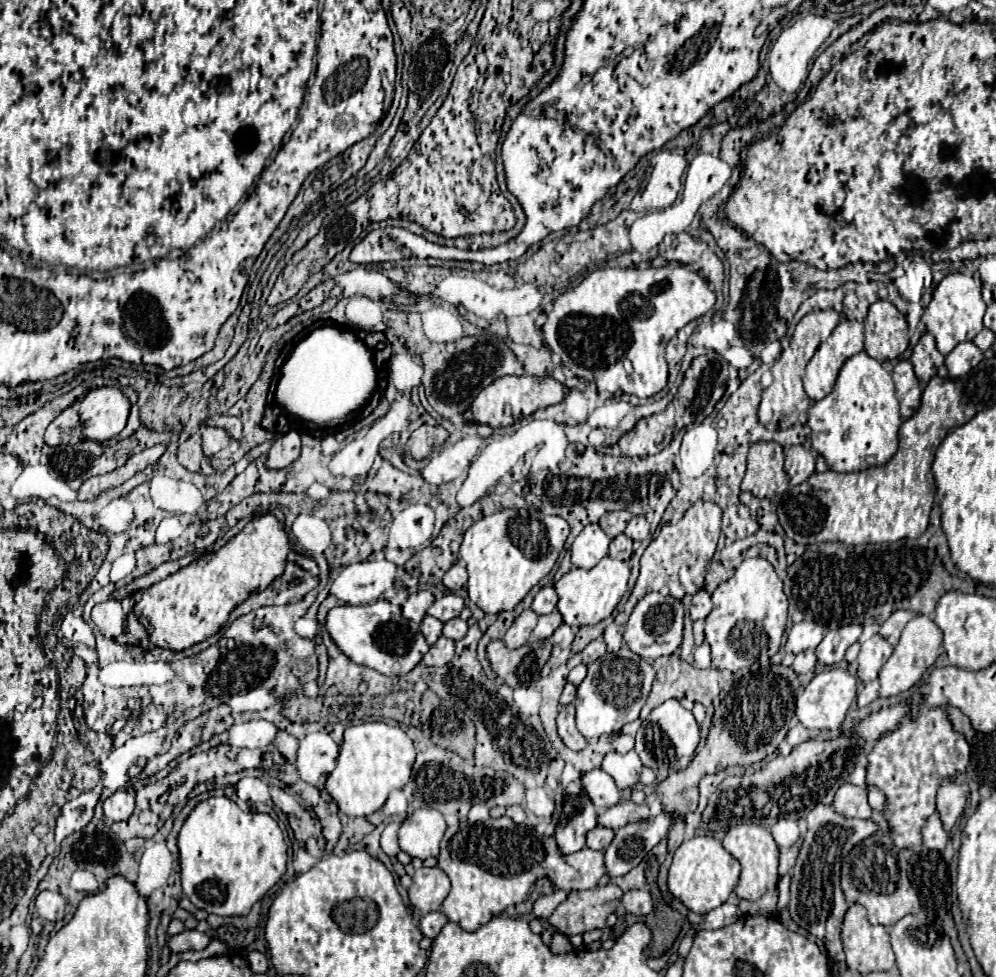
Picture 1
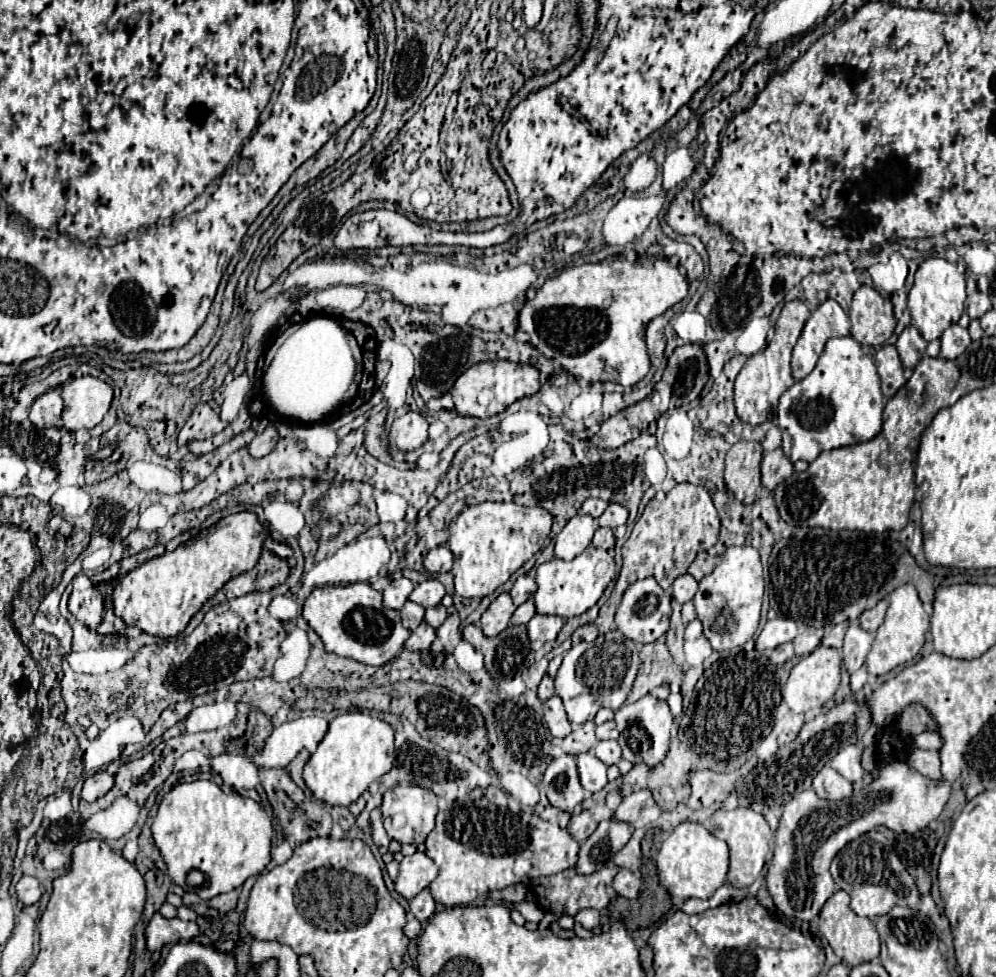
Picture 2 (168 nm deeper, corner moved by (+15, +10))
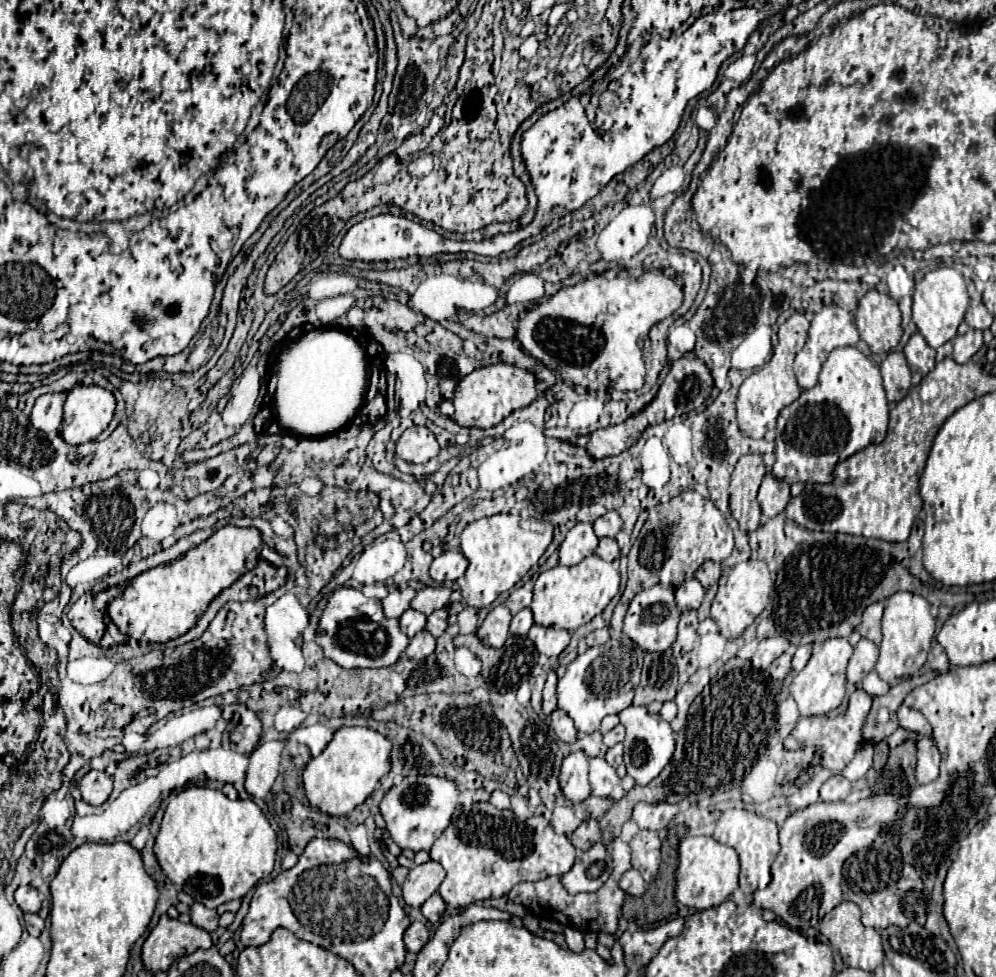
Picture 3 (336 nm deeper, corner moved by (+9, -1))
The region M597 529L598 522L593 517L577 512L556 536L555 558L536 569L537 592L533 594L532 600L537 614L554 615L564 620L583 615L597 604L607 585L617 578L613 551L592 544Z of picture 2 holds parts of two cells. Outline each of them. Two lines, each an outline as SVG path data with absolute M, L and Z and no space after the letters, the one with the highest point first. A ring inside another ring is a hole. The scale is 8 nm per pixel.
M577 512L560 531L555 540L554 557L571 561L583 553L589 544L592 544L598 522L593 517Z
M589 544L589 547L571 561L553 558L539 565L535 581L537 592L533 594L537 614L554 615L567 620L583 615L602 597L607 585L616 579L616 562L613 551L600 549Z

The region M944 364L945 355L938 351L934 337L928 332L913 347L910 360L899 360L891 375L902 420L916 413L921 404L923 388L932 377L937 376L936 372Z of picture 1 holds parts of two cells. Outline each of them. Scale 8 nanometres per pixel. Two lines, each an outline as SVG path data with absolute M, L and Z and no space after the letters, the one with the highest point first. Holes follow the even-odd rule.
M925 332L913 347L912 357L909 361L912 363L921 388L925 388L930 379L937 376L936 372L939 367L945 364L945 355L938 351L934 337Z
M901 358L893 369L891 375L895 383L900 416L902 420L906 420L919 409L923 388L920 386L909 360Z

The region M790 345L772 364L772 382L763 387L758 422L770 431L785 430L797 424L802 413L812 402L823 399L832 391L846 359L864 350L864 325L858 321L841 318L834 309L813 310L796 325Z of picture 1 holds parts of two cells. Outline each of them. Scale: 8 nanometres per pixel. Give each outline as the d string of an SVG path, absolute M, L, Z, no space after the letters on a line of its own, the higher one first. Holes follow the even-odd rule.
M834 309L813 310L802 317L796 325L794 335L790 340L790 345L781 353L780 358L772 364L770 373L772 382L768 387L763 387L760 406L757 410L758 422L770 431L785 430L797 424L802 413L809 410L811 403L803 386L803 375L805 375L806 365L810 358L815 355L820 343L832 334L836 325L840 323L841 316Z
M842 318L836 325L832 334L824 342L820 343L815 355L810 358L806 365L805 375L803 375L803 386L809 399L819 401L832 391L834 383L838 378L841 367L844 366L846 359L852 358L856 353L864 350L864 325L858 321Z

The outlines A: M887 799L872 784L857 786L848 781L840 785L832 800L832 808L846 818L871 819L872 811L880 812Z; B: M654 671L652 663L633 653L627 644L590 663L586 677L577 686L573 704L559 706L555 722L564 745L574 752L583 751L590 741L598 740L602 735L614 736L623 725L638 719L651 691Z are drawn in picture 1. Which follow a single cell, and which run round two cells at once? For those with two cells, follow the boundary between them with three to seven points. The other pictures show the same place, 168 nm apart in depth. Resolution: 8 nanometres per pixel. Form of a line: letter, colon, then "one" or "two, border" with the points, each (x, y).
A: two, border (863, 786), (862, 788), (866, 792), (869, 806), (873, 810)
B: two, border (573, 704), (575, 726), (589, 741)

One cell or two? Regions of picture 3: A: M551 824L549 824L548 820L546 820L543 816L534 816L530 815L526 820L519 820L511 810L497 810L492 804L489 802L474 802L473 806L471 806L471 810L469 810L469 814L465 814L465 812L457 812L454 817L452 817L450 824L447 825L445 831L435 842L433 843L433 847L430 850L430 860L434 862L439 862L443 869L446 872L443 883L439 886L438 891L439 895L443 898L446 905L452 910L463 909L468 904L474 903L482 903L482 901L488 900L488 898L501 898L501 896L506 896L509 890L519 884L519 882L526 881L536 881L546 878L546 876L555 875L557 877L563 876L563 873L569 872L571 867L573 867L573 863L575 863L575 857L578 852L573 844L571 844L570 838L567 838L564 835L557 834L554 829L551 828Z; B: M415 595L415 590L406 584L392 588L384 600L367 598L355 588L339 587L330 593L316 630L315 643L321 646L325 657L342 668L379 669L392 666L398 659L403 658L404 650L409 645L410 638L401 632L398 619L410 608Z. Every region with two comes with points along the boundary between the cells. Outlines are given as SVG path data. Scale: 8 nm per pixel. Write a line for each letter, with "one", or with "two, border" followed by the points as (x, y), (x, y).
A: one
B: two, border (382, 600), (381, 607), (383, 613), (388, 618), (397, 619)

